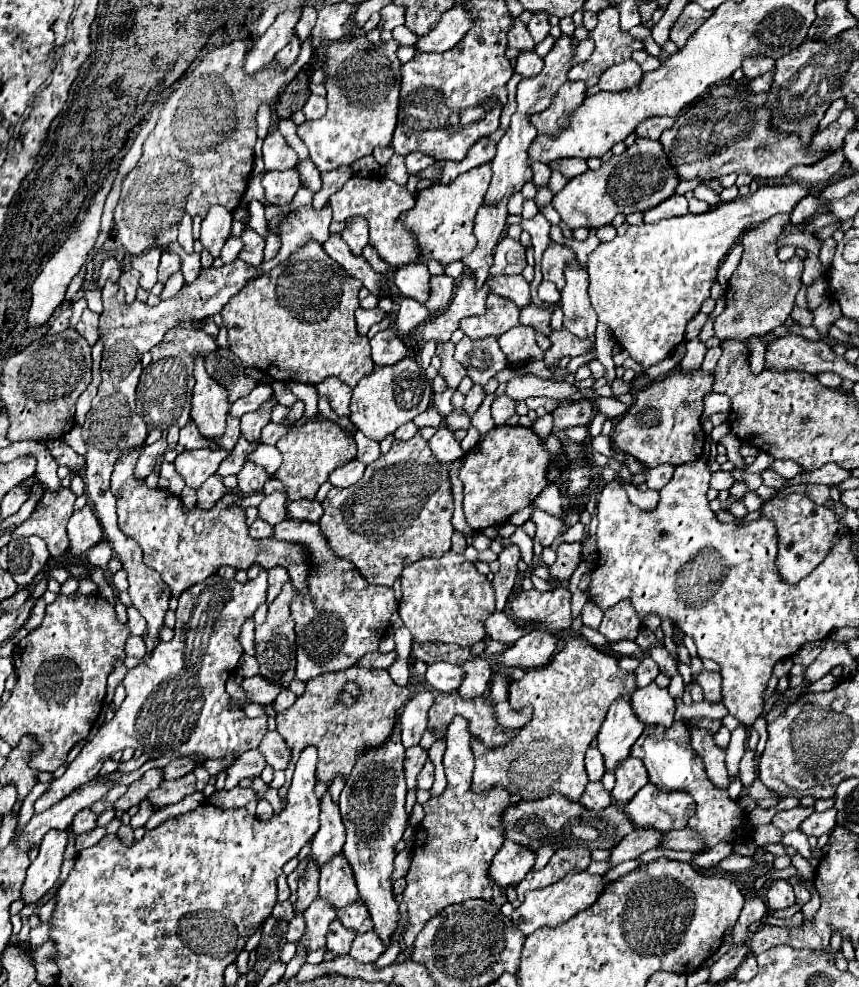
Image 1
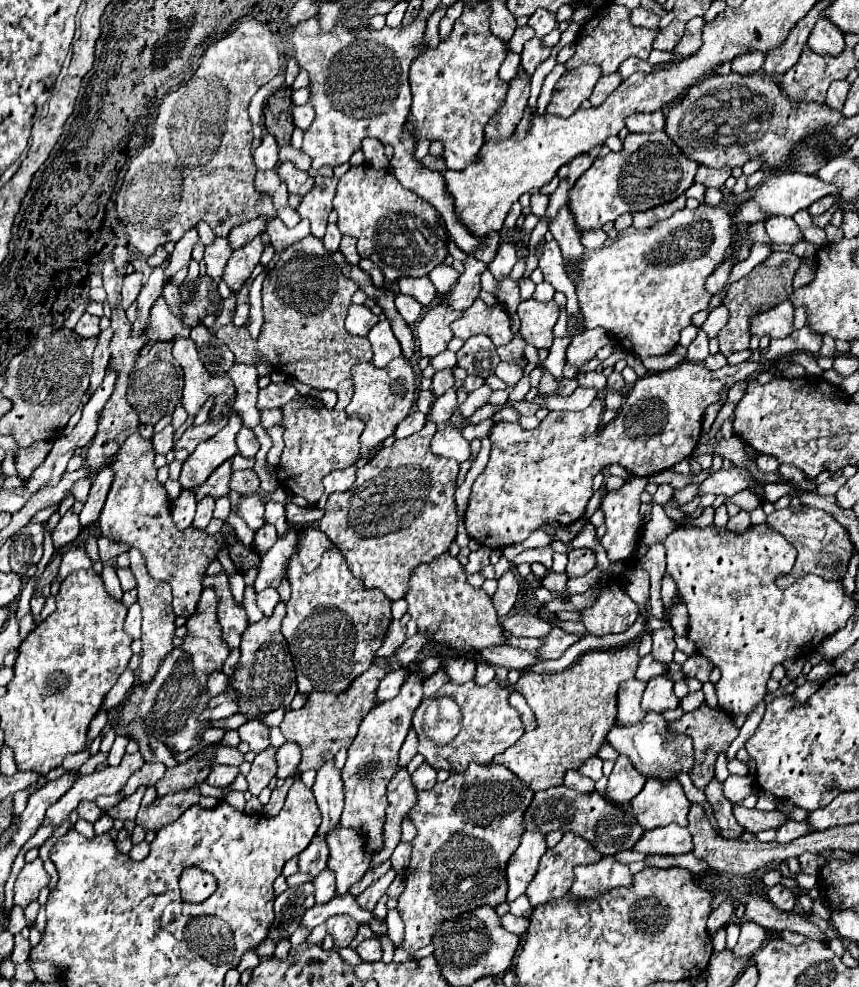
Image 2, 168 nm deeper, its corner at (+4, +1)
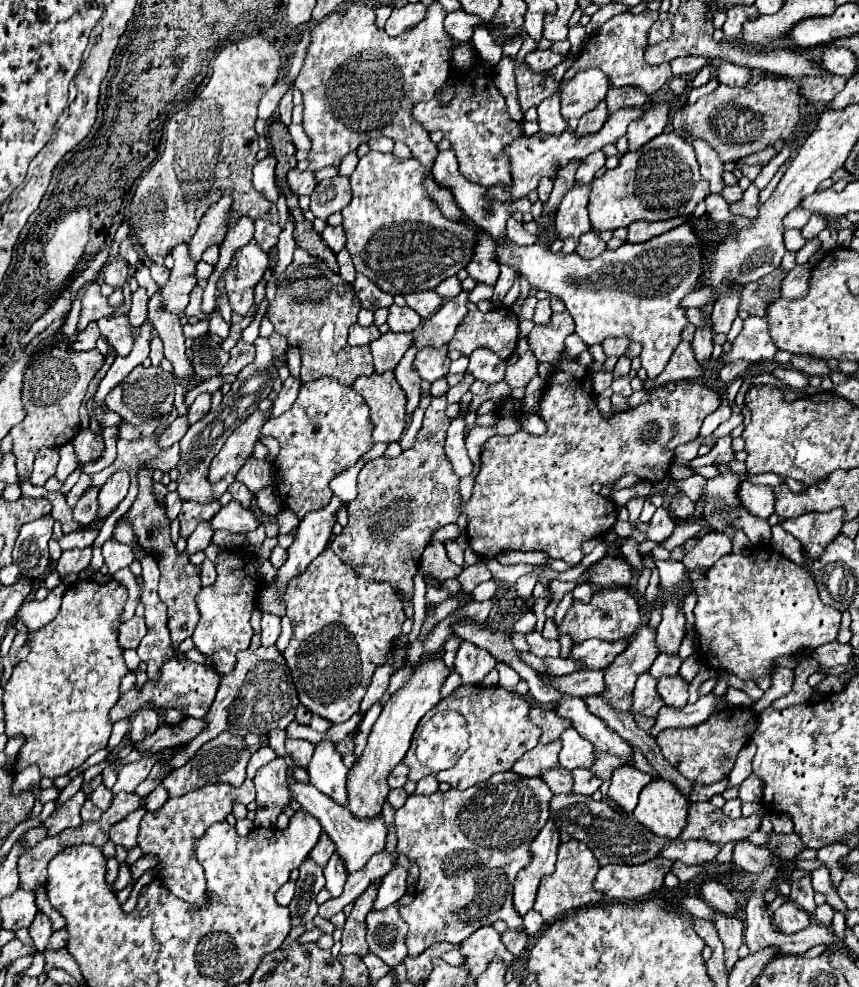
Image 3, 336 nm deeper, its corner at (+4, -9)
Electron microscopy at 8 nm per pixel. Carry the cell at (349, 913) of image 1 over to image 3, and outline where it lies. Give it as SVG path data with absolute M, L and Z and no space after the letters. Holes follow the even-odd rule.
M394 866L384 878L378 888L378 896L374 900L374 910L384 910L390 904L398 902L406 892L406 868Z

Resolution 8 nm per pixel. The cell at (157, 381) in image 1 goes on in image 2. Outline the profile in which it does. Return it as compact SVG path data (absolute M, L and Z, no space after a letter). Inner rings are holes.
M172 342L152 344L150 352L136 360L136 366L130 374L130 388L126 398L128 404L138 412L140 422L154 426L162 416L174 412L174 408L180 404L182 386L184 386L184 372L172 358Z

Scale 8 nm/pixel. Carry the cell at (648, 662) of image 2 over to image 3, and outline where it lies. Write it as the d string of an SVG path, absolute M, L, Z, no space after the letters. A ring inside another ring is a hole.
M660 654L660 656L654 660L654 664L650 666L648 674L650 674L652 678L656 678L656 680L660 680L662 676L674 676L674 674L678 674L680 664L682 664L682 660L680 660L678 656Z

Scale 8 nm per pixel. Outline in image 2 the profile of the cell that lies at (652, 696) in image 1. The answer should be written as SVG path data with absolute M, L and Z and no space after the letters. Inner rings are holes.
M654 676L648 680L648 688L642 696L642 708L646 712L664 712L664 710L674 710L678 706L678 698L672 692L674 682L668 676Z

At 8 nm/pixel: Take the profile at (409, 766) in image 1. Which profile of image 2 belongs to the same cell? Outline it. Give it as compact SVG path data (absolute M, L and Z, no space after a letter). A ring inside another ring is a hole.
M406 768L398 770L394 774L394 778L390 780L388 788L386 788L386 796L388 796L388 810L386 810L386 828L384 828L384 846L378 852L378 856L372 858L370 868L376 868L380 864L384 864L390 854L394 852L394 848L400 842L400 824L404 820L404 816L408 814L408 810L416 804L416 788L412 784L412 776L408 774Z

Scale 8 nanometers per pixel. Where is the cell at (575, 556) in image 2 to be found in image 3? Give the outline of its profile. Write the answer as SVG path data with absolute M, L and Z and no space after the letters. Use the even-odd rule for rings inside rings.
M604 556L602 560L594 562L586 574L590 576L590 582L610 586L610 584L630 584L632 580L632 568L622 558Z

